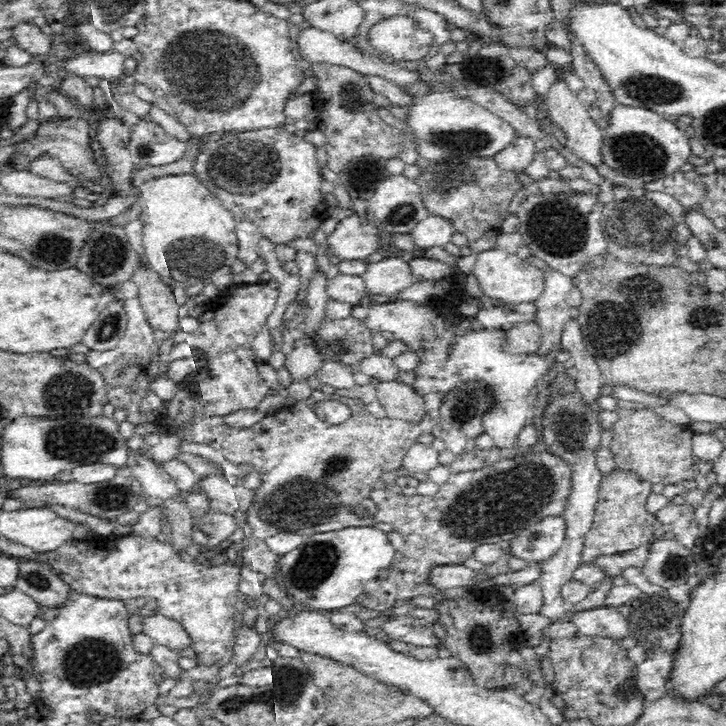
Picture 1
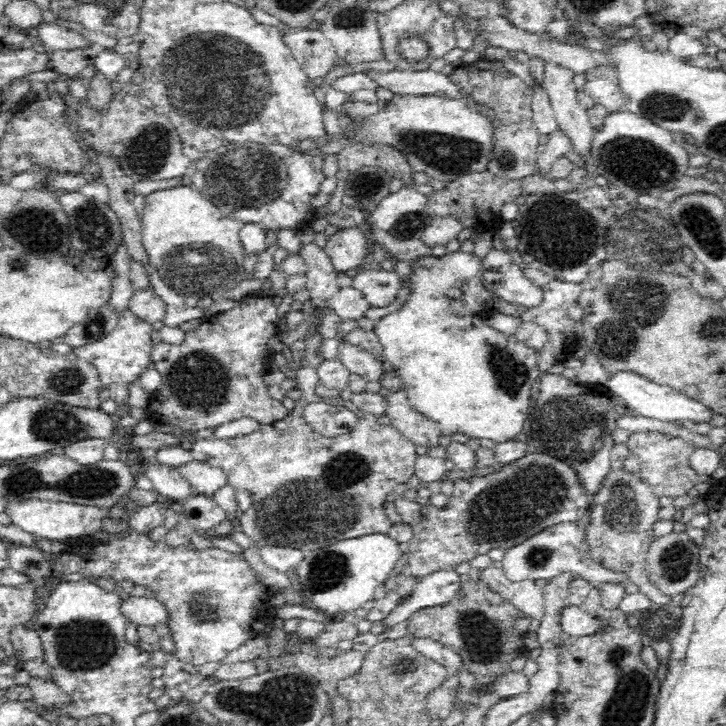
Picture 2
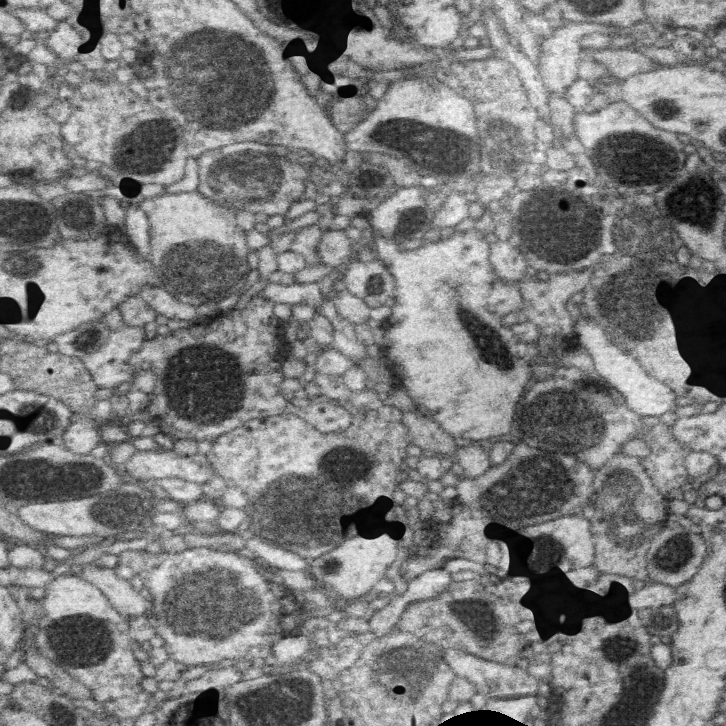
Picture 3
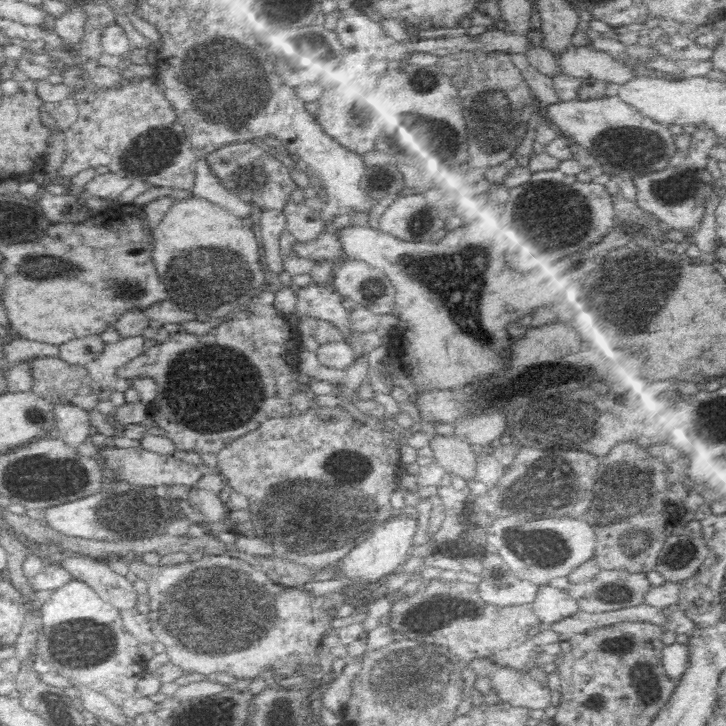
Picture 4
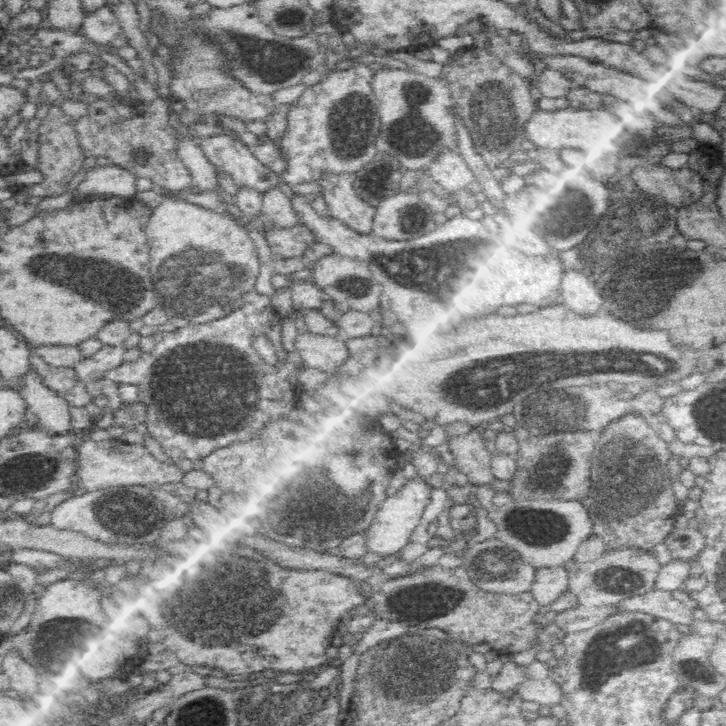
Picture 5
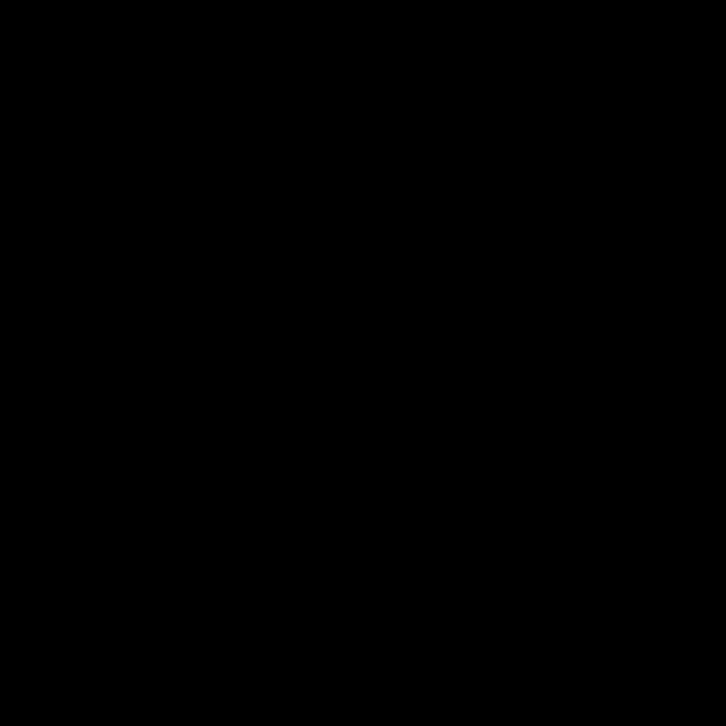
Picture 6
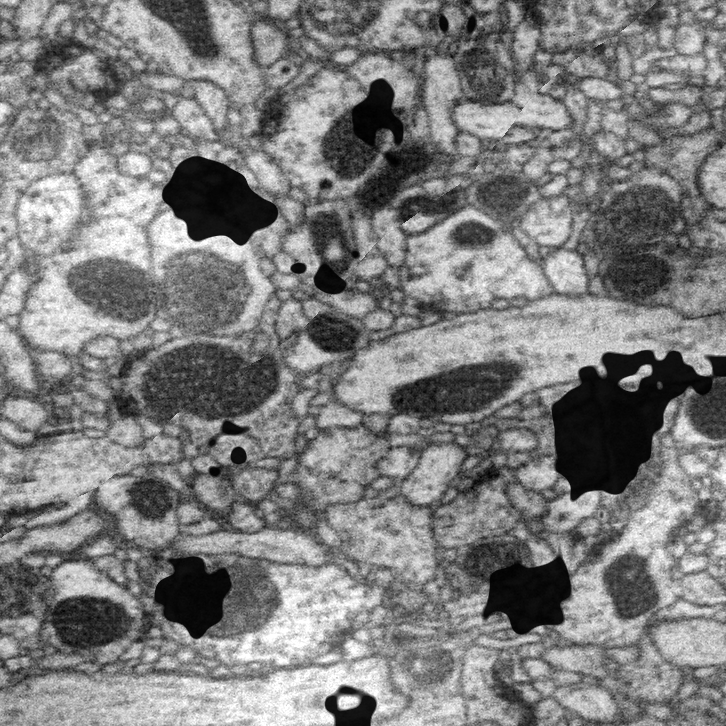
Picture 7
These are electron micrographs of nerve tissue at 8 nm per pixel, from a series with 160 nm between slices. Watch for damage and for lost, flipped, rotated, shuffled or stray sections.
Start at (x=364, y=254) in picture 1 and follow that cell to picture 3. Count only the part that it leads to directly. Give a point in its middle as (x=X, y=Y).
(x=336, y=248)

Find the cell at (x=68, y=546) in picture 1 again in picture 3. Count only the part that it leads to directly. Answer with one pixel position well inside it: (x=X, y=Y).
(x=209, y=606)

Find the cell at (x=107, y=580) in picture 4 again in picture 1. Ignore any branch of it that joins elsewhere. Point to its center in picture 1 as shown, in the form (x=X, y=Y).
(x=163, y=631)

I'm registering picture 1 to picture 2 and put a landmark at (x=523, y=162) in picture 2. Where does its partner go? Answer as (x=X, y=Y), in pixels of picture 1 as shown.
(x=520, y=150)

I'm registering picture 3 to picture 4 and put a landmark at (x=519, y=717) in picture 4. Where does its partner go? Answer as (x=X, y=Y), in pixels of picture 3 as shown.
(x=514, y=712)

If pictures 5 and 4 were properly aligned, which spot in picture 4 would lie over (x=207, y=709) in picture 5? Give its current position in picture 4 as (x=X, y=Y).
(x=206, y=720)

